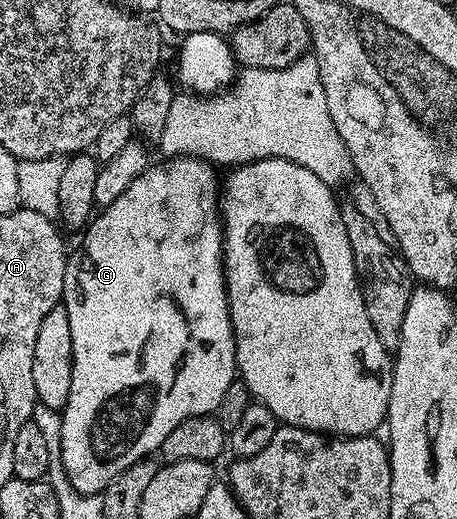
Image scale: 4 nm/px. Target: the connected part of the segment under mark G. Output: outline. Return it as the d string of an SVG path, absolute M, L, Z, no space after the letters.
M162 159L162 162L151 164L149 169L139 175L136 179L132 179L128 191L124 191L124 195L120 195L120 199L116 199L116 203L105 206L86 226L82 237L82 250L79 253L71 252L66 259L66 270L64 271L64 291L62 292L61 305L68 311L68 327L72 327L72 359L74 366L72 367L72 391L68 391L68 403L60 410L63 421L63 467L67 472L67 477L71 481L72 487L76 491L85 494L101 494L102 490L108 487L108 483L112 479L116 479L116 475L120 475L120 471L124 471L128 467L132 467L132 463L149 458L151 455L157 454L162 448L164 439L172 432L172 427L180 427L180 423L184 423L184 419L192 419L193 417L208 417L217 414L220 407L220 398L224 395L224 391L228 391L228 387L236 380L238 364L236 363L236 343L234 342L234 332L232 331L232 323L230 322L230 312L228 311L228 295L226 294L226 273L222 269L222 215L220 212L220 173L209 161L201 159Z

